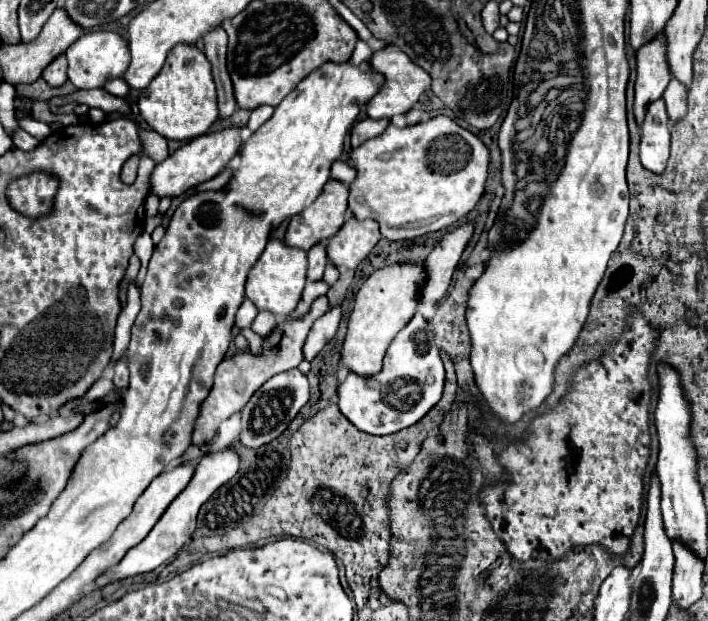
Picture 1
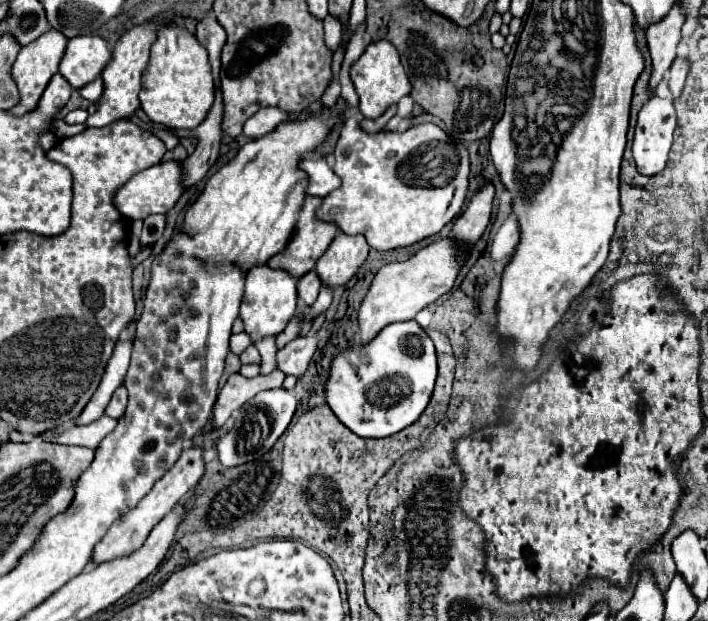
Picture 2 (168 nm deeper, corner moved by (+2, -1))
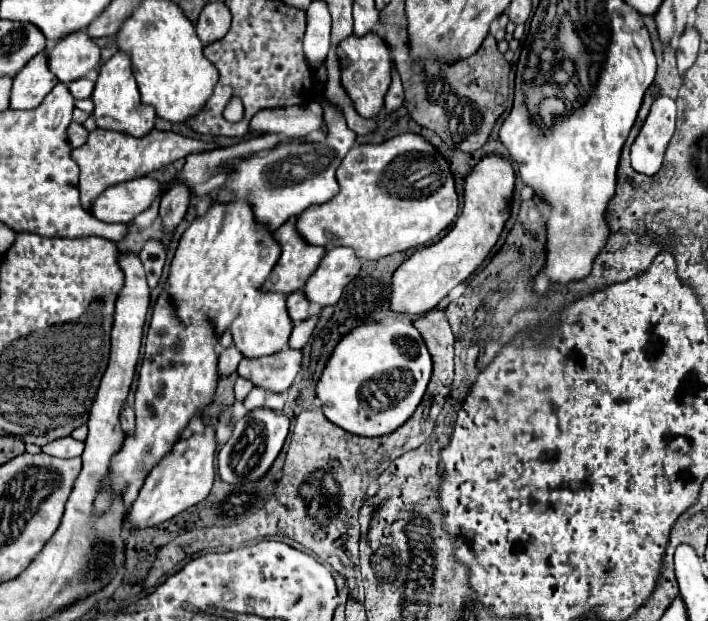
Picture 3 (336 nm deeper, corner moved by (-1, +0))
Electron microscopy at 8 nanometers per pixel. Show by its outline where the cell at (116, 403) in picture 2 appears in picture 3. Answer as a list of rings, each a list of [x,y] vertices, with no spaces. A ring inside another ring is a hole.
[[[125,406],[123,412],[121,412],[121,426],[123,426],[123,432],[127,436],[131,436],[131,432],[135,430],[135,414],[133,414],[133,410],[129,406]]]

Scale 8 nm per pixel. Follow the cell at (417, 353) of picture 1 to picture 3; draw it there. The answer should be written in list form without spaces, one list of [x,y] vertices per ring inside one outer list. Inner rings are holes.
[[[393,322],[393,324],[363,324],[353,328],[331,352],[321,378],[317,382],[315,394],[321,400],[321,410],[327,420],[341,426],[343,430],[357,436],[385,436],[395,432],[419,406],[431,378],[431,356],[421,334],[413,324]]]

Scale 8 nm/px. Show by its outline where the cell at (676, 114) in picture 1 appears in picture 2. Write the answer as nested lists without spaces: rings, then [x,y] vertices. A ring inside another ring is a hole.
[[[676,57],[668,71],[668,87],[672,91],[672,101],[678,101],[684,89],[684,81],[688,75],[688,61],[684,57]]]

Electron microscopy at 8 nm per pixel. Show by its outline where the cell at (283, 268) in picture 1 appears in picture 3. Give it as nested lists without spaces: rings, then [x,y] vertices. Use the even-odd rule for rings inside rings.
[[[257,290],[251,300],[245,300],[243,312],[231,324],[231,336],[235,348],[243,354],[243,358],[263,358],[287,348],[287,340],[291,334],[291,320],[285,308],[285,296],[279,292],[261,292]]]

